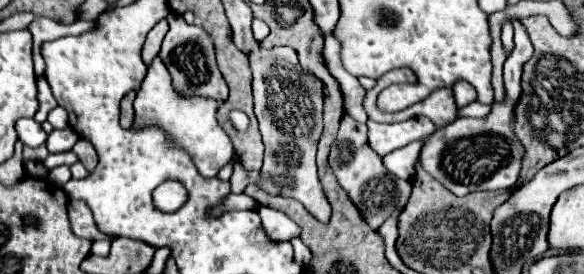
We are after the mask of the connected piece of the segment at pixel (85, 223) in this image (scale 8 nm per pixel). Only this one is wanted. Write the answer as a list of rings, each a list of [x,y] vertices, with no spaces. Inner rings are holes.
[[[70,201],[68,204],[68,217],[70,217],[70,227],[74,229],[74,233],[78,237],[86,237],[90,241],[98,241],[98,239],[112,241],[112,237],[106,237],[106,235],[98,233],[93,214],[85,202]]]

